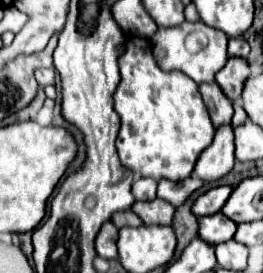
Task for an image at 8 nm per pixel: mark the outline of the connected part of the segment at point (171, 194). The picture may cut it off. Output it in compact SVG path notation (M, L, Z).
M194 176L182 180L182 182L170 182L170 180L162 178L162 180L158 181L157 197L166 200L172 204L174 208L178 208L178 206L182 206L182 204L188 200L188 196L190 196L192 192L196 192L198 188L202 188L202 182L200 182L198 178L194 178Z

